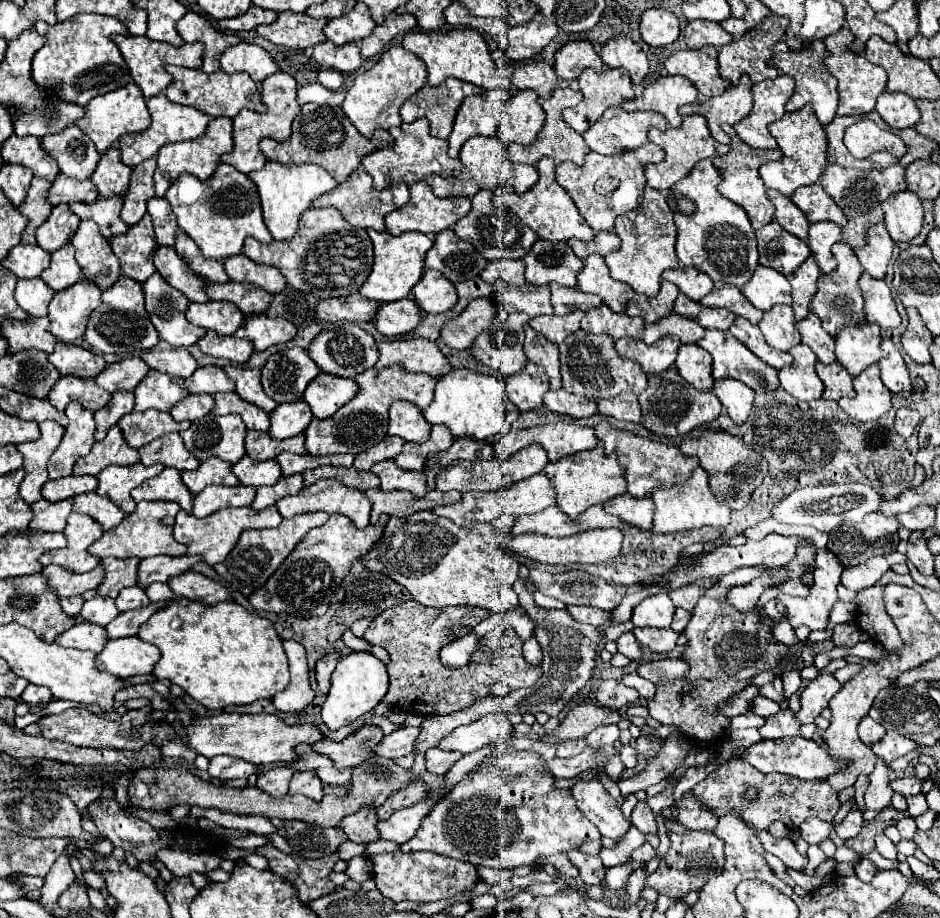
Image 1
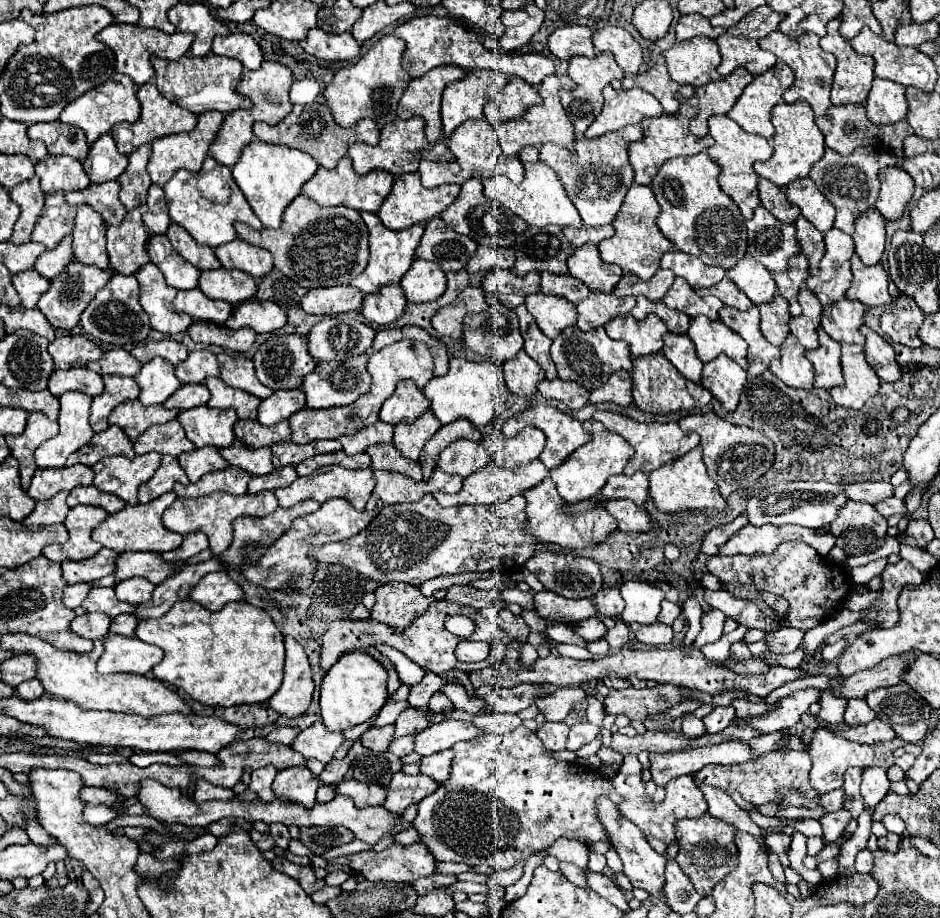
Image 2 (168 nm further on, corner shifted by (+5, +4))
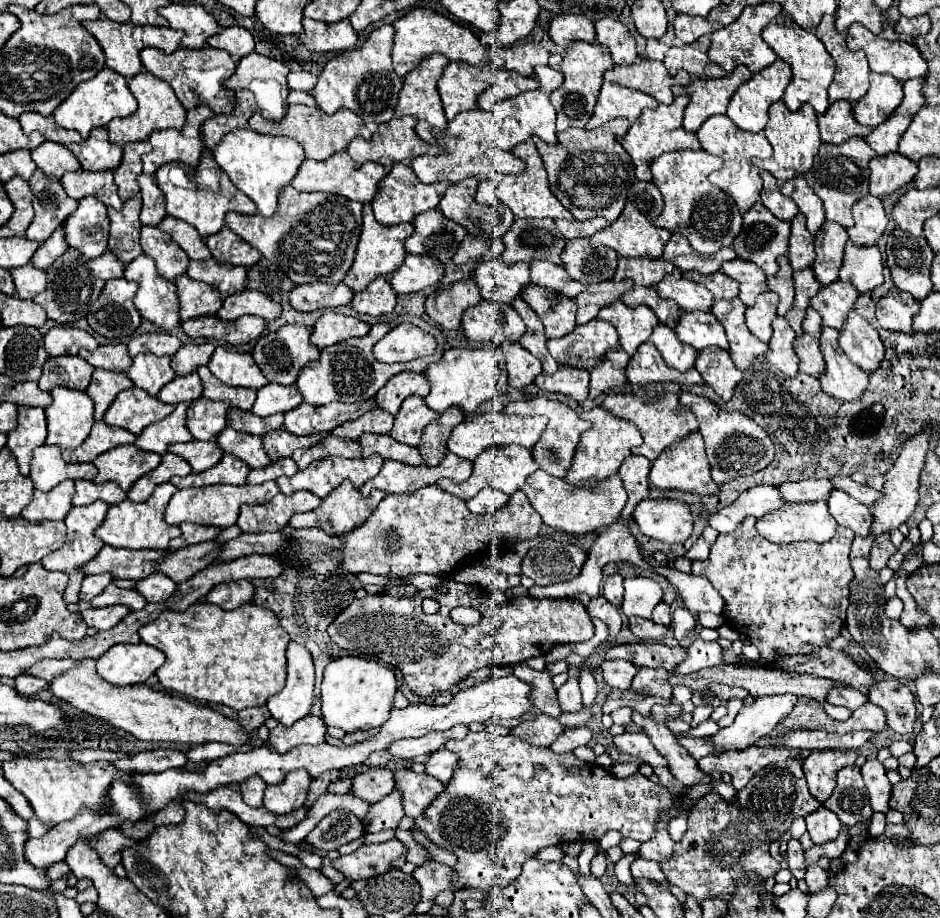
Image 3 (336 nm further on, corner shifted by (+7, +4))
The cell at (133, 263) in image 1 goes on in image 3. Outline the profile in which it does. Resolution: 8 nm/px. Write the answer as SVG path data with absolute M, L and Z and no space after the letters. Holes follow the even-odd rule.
M133 194L129 200L123 202L121 210L107 208L111 218L109 228L109 250L123 262L131 262L139 254L143 254L139 244L139 210L141 210L141 194Z

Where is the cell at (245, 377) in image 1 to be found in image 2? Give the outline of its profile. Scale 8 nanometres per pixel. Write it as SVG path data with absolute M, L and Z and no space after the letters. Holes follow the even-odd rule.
M219 352L217 360L219 360L219 368L221 368L221 380L227 386L233 386L237 390L245 390L247 394L253 394L261 400L265 400L273 394L267 386L263 386L257 380L253 360L249 360L245 356L235 356L229 352Z

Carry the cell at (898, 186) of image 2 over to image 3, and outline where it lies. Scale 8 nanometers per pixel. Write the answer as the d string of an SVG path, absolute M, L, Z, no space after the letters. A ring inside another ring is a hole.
M899 152L875 156L869 162L871 178L869 178L869 192L873 196L885 196L895 192L899 186L905 186L917 174L917 164L905 158Z

